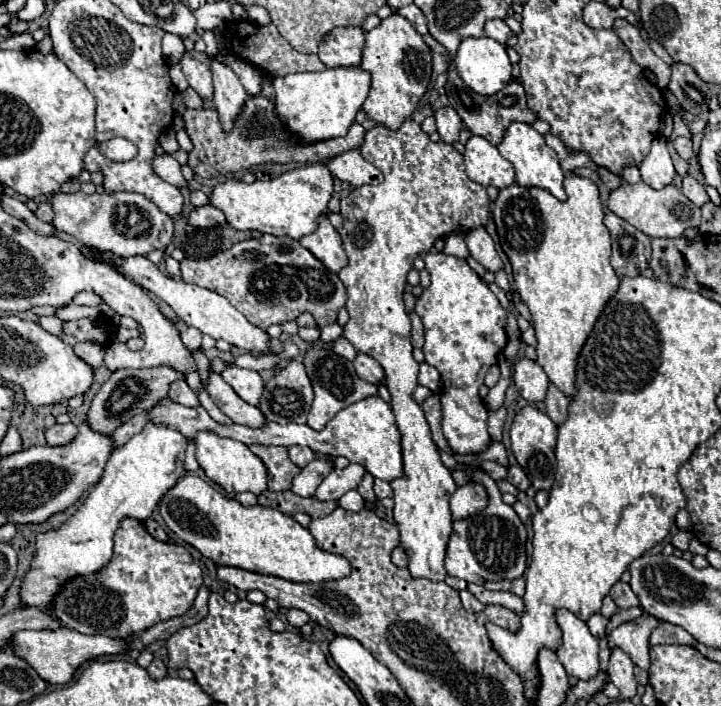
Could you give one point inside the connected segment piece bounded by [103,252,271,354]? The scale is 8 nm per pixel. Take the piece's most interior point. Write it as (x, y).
(212, 314)

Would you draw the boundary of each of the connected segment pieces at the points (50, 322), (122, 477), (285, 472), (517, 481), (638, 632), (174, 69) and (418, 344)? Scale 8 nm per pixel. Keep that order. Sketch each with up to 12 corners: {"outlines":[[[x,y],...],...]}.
{"outlines":[[[39,316],[43,330],[55,336],[61,334],[63,320],[55,316]],[[147,424],[59,528],[35,536],[21,604],[51,614],[99,572],[127,516],[185,474],[187,442]],[[251,444],[263,460],[269,490],[283,492],[299,474],[285,446]],[[509,466],[507,480],[519,490],[531,486],[521,466]],[[651,614],[621,624],[609,636],[649,671],[649,634],[659,620]],[[171,64],[171,80],[181,92],[187,82],[179,64]],[[415,312],[411,318],[411,344],[423,348],[423,324]]]}

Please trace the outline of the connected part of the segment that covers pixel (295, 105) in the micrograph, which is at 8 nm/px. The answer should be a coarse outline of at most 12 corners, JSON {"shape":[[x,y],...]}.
{"shape":[[371,74],[275,78],[275,112],[301,144],[345,136]]}

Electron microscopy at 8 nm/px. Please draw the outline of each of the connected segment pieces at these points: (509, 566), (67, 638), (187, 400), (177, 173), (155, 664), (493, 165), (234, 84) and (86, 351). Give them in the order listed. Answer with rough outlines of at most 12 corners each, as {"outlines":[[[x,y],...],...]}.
{"outlines":[[[471,470],[489,504],[453,522],[447,574],[515,580],[527,568],[525,526],[489,474]],[[59,626],[19,630],[17,656],[49,684],[67,684],[83,662],[127,652],[127,638]],[[185,380],[171,384],[169,398],[183,406],[197,408],[197,394]],[[169,154],[155,156],[153,170],[177,188],[185,188],[181,164]],[[159,658],[147,666],[151,678],[167,676],[167,668]],[[481,136],[465,144],[465,172],[473,182],[507,188],[515,170]],[[213,60],[213,102],[231,132],[249,96],[233,70]],[[75,344],[75,354],[93,370],[103,364],[103,346]]]}

